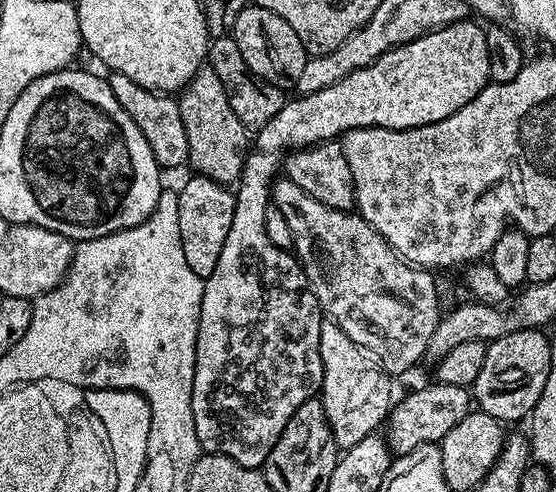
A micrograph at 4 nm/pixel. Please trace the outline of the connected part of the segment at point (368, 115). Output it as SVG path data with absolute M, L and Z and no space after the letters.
M464 21L462 23L451 23L447 27L439 27L436 31L430 31L428 35L417 37L405 45L395 47L389 53L377 57L369 65L349 73L349 77L341 77L337 85L329 85L325 89L317 89L317 93L299 95L288 98L287 104L277 112L277 117L269 121L261 130L254 132L253 142L247 152L247 160L243 166L243 173L239 176L237 186L234 188L235 208L233 209L233 225L229 229L229 237L225 237L225 245L221 248L221 257L217 257L217 269L213 269L211 276L205 280L203 285L203 296L201 297L201 313L199 314L199 336L195 346L195 372L193 373L193 425L197 429L197 441L204 452L213 455L227 455L233 461L237 461L246 467L262 468L263 463L269 457L277 437L289 425L289 417L305 405L305 401L312 398L323 386L323 366L321 365L321 325L325 322L325 316L320 308L317 297L307 285L307 278L303 272L303 264L290 250L273 245L269 241L269 233L265 233L265 209L271 203L271 184L275 182L281 171L281 164L285 156L301 147L310 147L317 143L335 141L344 133L362 127L388 127L394 131L404 131L410 127L420 127L441 121L457 109L464 107L481 88L487 86L491 74L489 73L489 45L487 44L486 30L478 22Z

